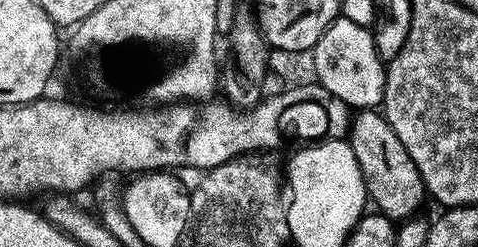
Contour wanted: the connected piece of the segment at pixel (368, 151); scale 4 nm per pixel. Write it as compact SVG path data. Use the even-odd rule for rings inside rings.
M376 109L359 110L351 118L350 144L366 183L369 202L397 223L417 216L421 212L420 204L426 201L424 180L422 175L418 175L418 167L414 167L414 159L410 159L410 151L402 147L402 139L394 135L383 112Z

